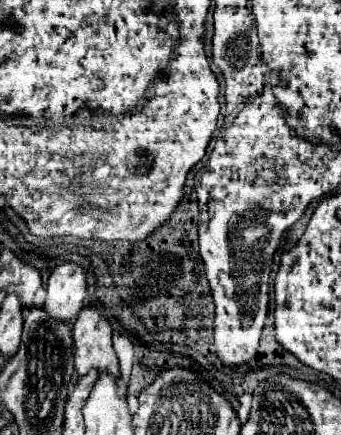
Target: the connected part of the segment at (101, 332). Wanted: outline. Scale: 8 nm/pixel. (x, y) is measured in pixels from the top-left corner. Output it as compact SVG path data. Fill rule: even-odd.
M95 305L81 309L73 323L73 347L75 347L75 373L85 377L89 369L105 371L119 379L119 361L111 345L111 325Z

